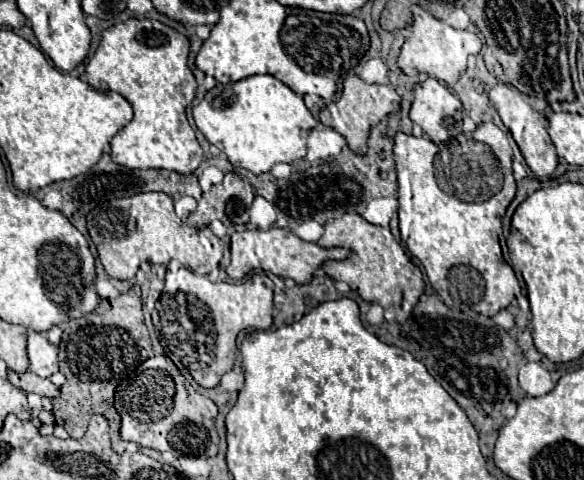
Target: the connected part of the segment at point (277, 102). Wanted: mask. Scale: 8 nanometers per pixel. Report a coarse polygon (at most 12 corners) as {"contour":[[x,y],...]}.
{"contour":[[272,75],[216,85],[202,135],[254,175],[306,157],[316,119]]}

